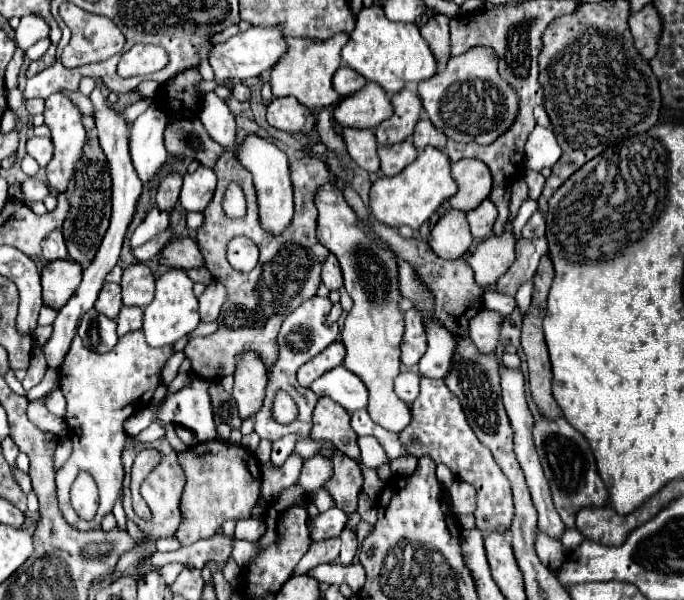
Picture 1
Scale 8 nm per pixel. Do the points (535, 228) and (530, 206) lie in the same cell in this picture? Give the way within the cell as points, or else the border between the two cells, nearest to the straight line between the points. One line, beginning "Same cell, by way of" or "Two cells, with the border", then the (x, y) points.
Two cells, with the border (522, 237), (521, 230), (529, 221), (529, 218), (531, 218), (531, 216), (533, 216), (533, 214), (539, 209)

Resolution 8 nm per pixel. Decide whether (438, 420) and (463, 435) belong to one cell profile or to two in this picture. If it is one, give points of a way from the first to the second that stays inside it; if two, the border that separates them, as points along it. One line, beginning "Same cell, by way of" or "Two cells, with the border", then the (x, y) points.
Same cell, by way of (445, 440)

